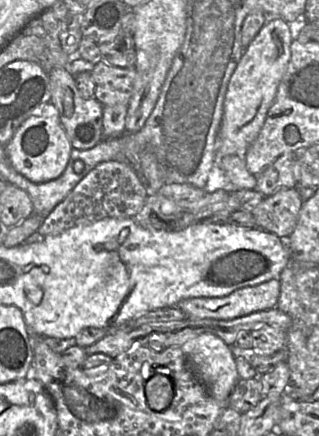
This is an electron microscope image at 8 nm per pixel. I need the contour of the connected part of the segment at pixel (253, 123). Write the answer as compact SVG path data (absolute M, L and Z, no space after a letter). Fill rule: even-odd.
M272 18L263 25L255 38L244 49L243 55L229 80L225 94L215 160L204 188L206 192L213 193L219 189L238 190L232 186L220 168L220 161L226 155L243 156L257 137L275 99L281 78L289 64L292 41L289 24L282 18Z

